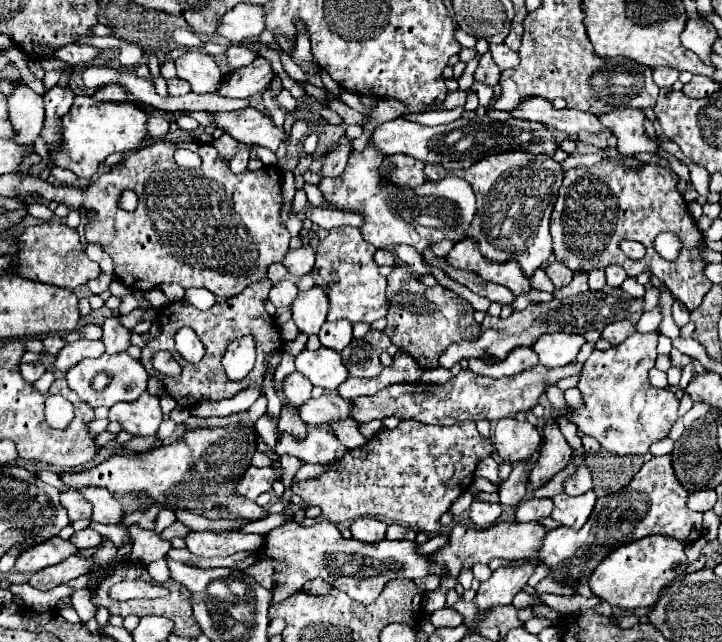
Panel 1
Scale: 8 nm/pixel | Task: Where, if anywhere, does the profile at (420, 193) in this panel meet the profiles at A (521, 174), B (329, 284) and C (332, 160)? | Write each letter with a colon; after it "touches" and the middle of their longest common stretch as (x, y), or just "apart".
A: touches (475, 199)
B: touches (365, 239)
C: touches (343, 170)

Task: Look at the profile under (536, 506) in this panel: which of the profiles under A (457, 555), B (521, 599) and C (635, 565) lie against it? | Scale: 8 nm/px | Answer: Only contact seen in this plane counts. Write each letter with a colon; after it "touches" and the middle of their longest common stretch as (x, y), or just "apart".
A: touches (526, 521)
B: apart
C: apart

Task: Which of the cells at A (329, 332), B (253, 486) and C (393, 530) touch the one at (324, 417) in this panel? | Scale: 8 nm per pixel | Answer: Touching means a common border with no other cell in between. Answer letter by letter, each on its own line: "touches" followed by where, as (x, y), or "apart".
A: apart
B: apart
C: apart

